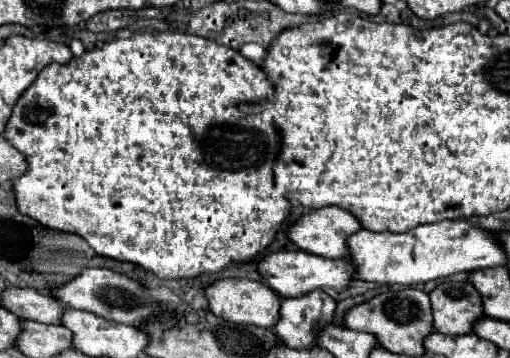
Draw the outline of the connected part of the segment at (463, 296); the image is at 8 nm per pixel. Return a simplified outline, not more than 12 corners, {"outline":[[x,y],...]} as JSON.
{"outline":[[445,280],[429,292],[433,328],[469,334],[483,316],[467,280]]}

